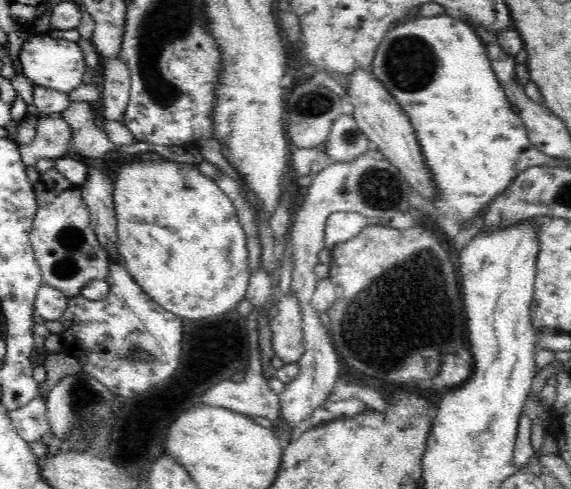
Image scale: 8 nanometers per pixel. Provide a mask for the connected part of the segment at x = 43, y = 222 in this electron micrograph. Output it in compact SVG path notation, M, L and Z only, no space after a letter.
M56 168L46 170L36 182L38 202L30 236L44 283L62 291L69 299L80 297L87 282L105 279L109 273L109 258L90 225L90 211L79 188L66 181Z

